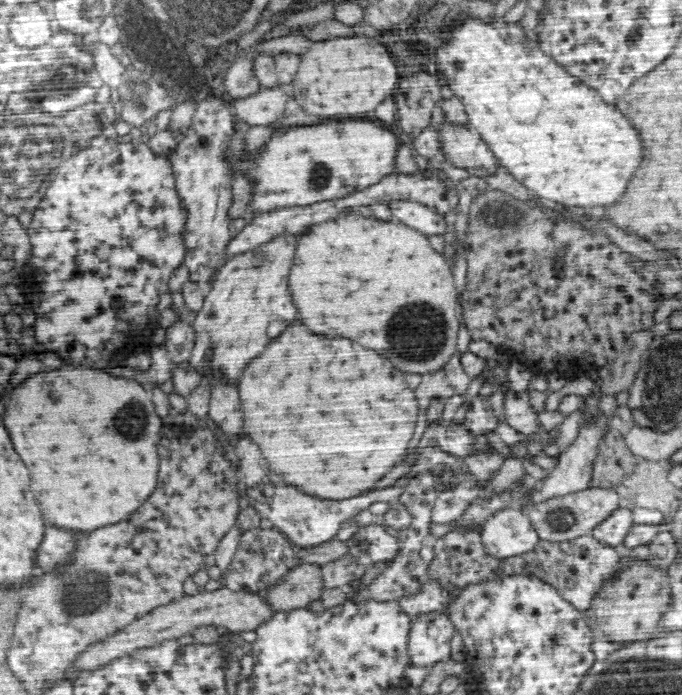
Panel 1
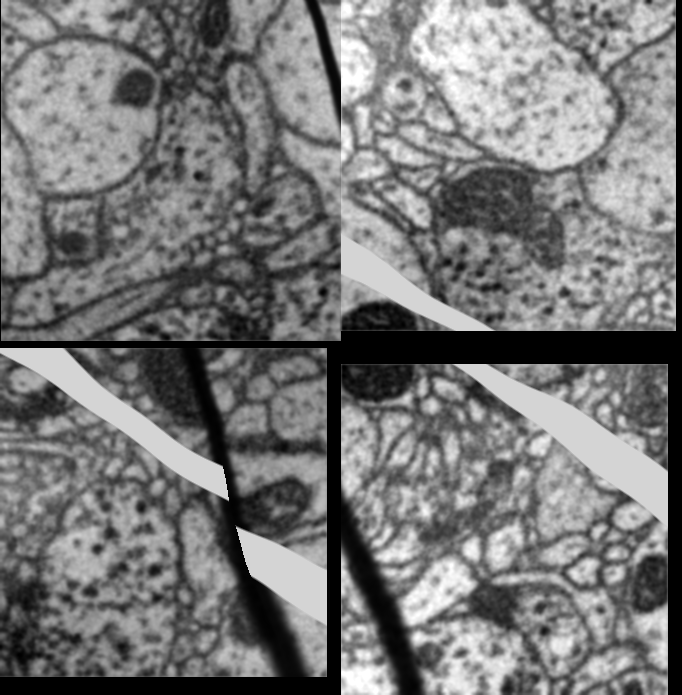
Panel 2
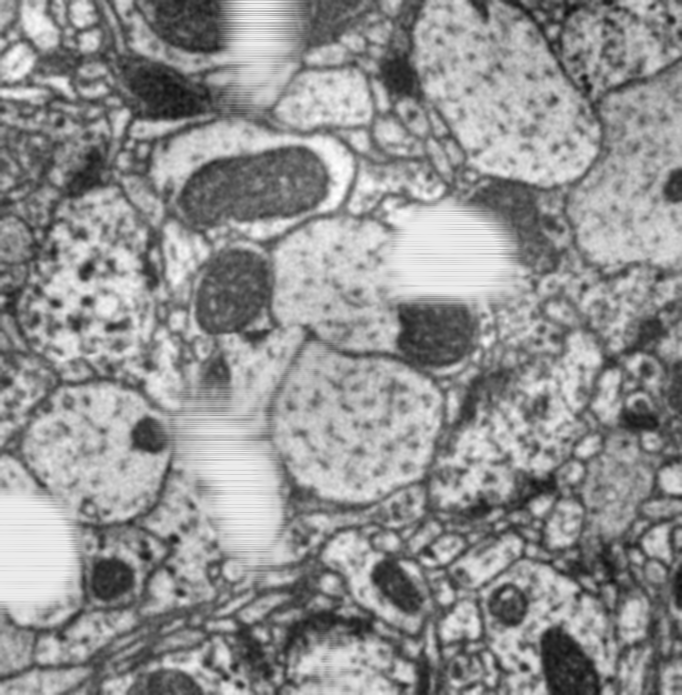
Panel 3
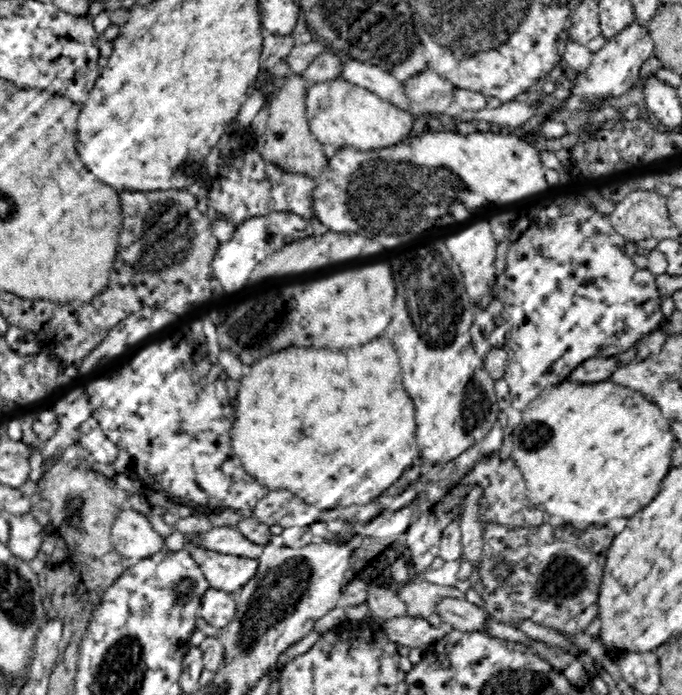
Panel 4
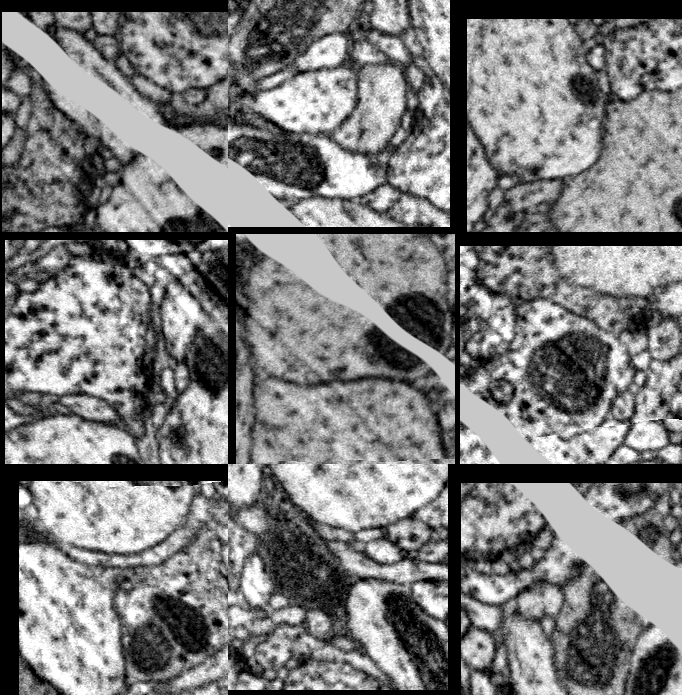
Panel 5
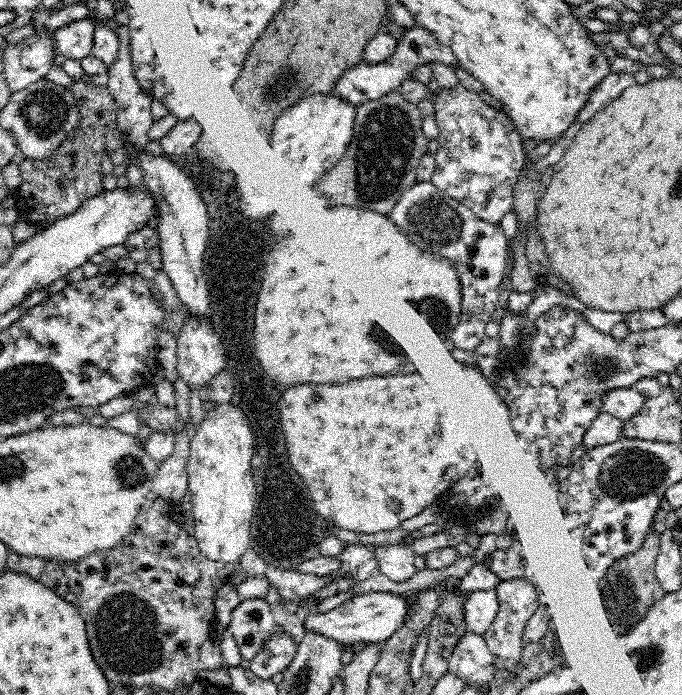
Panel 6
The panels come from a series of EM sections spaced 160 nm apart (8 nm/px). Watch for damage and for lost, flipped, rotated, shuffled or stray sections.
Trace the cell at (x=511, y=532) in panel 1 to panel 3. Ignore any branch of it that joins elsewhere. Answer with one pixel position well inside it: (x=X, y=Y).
(x=481, y=563)

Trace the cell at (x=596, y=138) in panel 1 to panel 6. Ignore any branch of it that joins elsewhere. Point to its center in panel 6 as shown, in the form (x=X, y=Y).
(x=507, y=25)

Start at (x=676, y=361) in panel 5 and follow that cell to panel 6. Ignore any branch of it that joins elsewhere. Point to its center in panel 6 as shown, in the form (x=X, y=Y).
(x=661, y=419)

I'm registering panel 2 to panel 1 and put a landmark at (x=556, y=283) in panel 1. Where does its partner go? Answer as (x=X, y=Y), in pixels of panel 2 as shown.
(x=540, y=261)

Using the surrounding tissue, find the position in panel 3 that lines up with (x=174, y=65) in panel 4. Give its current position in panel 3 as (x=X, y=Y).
(x=495, y=60)

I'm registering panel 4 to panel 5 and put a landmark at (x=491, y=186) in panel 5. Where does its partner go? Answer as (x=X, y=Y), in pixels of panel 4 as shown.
(x=197, y=187)

